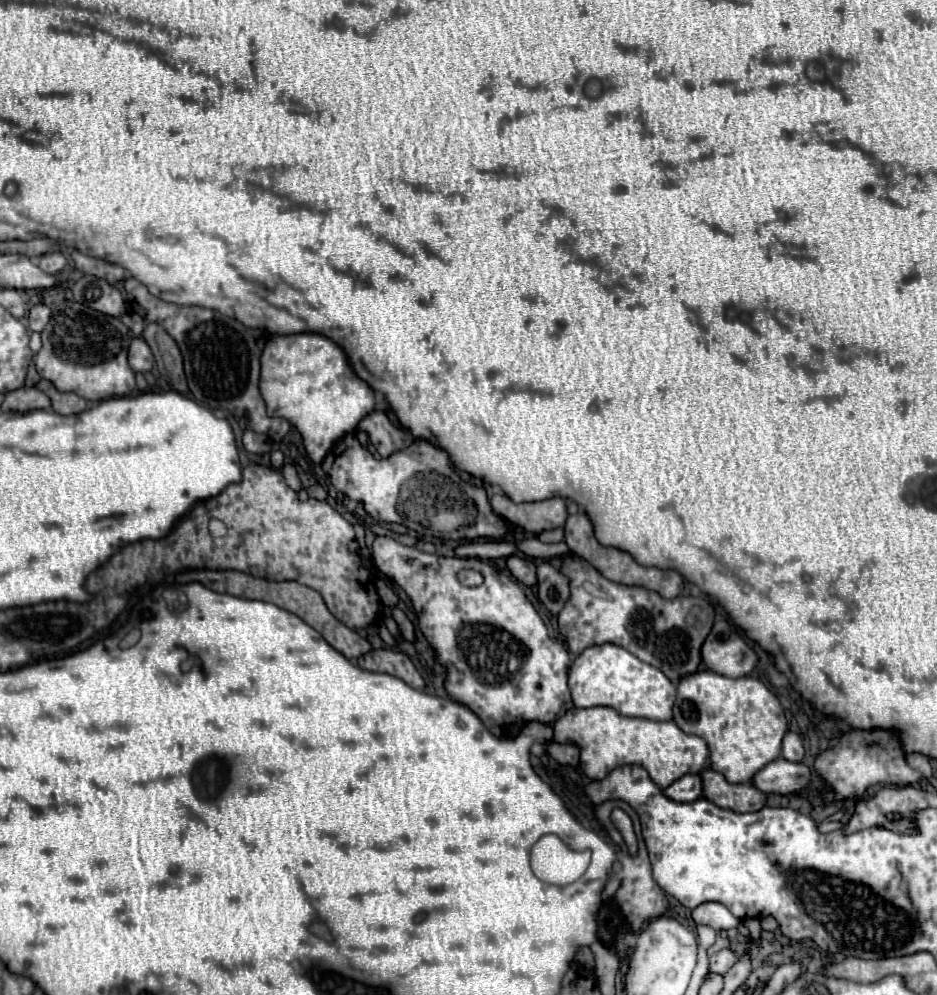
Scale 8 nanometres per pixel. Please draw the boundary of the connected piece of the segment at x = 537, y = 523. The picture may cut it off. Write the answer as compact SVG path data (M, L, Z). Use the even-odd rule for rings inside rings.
M502 492L490 498L490 504L496 514L504 516L510 524L520 526L528 534L540 534L544 530L554 530L566 522L566 504L562 498L548 498L542 502L514 504Z

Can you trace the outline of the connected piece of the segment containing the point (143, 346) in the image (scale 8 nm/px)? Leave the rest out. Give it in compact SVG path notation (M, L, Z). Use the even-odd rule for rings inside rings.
M134 338L130 342L130 350L128 350L128 362L130 362L130 368L134 372L150 372L152 366L154 366L154 356L150 352L150 346L142 340L142 338Z

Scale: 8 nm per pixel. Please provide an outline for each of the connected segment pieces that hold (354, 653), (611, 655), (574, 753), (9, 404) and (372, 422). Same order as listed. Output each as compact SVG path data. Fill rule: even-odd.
M192 570L190 572L192 576L192 582L200 582L216 592L226 592L230 596L238 596L238 598L250 598L250 600L262 600L262 602L270 602L270 604L276 604L292 614L296 614L298 618L302 618L308 626L312 626L318 634L322 634L322 638L332 646L336 648L340 654L344 654L346 658L354 660L354 658L360 658L362 654L370 652L370 642L364 640L362 636L358 636L354 630L350 630L348 626L344 626L340 620L336 620L322 596L308 588L308 586L302 586L294 580L288 580L288 582L272 582L272 580L264 580L264 578L254 578L254 576L248 576L248 574L242 574L242 572L234 572L234 570L226 570L226 572L210 572L210 570ZM348 644L350 644L350 650L348 650Z
M616 644L586 648L568 668L568 686L576 708L610 706L622 716L672 720L672 706L676 700L674 684L658 668L638 660Z
M550 742L548 744L548 754L560 762L560 764L570 764L576 766L580 762L580 752L574 744L558 744L558 742Z
M22 386L14 392L8 392L2 402L2 412L30 412L30 410L50 410L50 398L38 388Z
M384 412L368 414L358 424L358 430L368 432L370 442L374 444L376 452L382 458L388 458L392 452L398 452L398 450L402 450L414 442L414 436L404 428L396 428Z

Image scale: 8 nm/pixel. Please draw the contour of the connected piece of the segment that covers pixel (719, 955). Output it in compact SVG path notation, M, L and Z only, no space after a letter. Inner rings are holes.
M720 950L716 954L710 956L710 970L712 972L718 972L718 974L724 974L728 968L732 968L732 964L738 960L736 952L732 950Z

